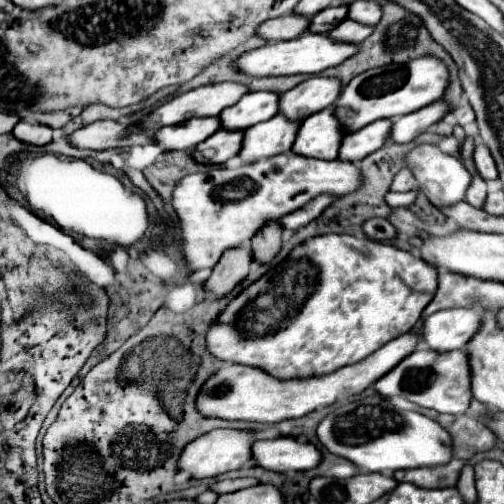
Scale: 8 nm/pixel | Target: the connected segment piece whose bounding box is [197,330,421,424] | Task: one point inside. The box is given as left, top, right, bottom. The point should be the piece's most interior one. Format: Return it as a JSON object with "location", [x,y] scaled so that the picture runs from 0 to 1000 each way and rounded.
{"location":[472,778]}

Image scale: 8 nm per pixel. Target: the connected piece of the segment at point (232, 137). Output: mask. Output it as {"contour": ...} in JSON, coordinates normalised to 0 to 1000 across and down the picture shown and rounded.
{"contour":[[[431,258],[411,278],[391,286],[379,310],[395,325],[446,325],[446,317],[454,317],[474,302],[478,274],[482,274],[482,262],[450,266],[446,258]]]}

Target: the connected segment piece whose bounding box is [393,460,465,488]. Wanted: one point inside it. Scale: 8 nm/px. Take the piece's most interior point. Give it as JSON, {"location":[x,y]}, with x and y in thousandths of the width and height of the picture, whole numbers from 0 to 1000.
{"location":[883,946]}

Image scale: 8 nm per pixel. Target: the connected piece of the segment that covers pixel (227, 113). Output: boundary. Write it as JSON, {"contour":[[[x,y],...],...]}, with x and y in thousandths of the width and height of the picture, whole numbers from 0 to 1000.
{"contour":[[[490,183],[466,210],[450,210],[435,226],[438,254],[446,258],[486,258],[502,246],[534,238],[550,226],[550,187],[538,183]]]}

